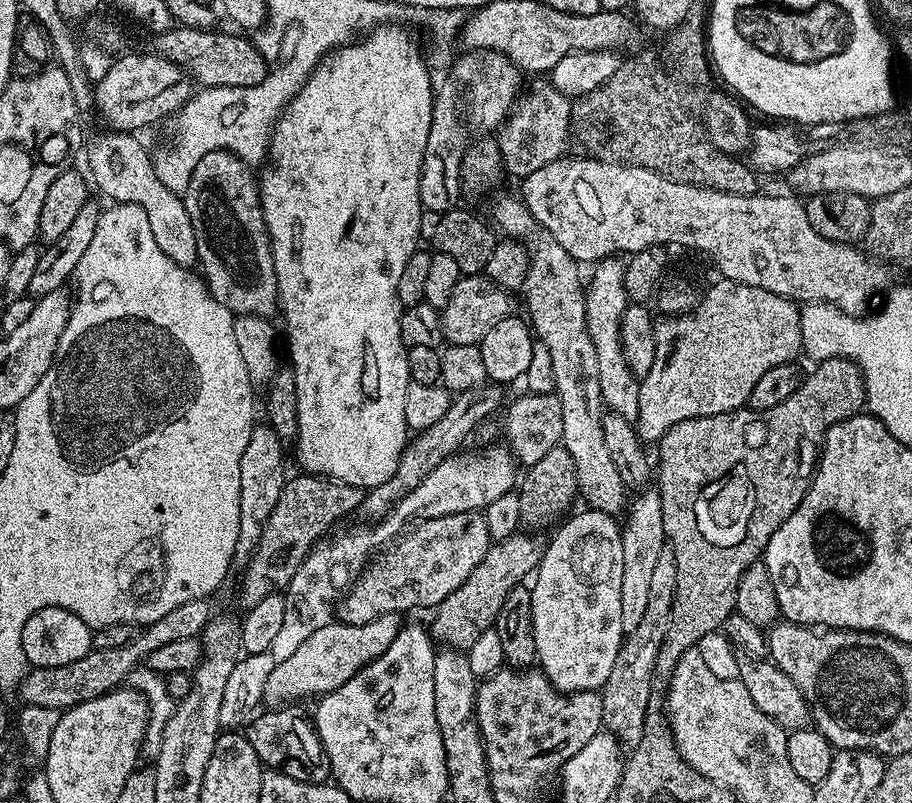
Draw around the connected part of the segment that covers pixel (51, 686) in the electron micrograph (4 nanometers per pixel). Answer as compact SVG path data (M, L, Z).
M207 599L191 600L182 606L174 606L170 614L158 618L158 622L143 625L126 646L110 646L109 648L93 647L78 662L66 662L66 666L46 666L32 668L25 672L20 681L18 695L27 706L46 706L67 710L82 702L90 702L90 698L98 698L102 694L113 691L127 681L135 668L141 667L154 650L166 646L166 642L178 642L182 638L197 638L214 615L214 609L208 605Z

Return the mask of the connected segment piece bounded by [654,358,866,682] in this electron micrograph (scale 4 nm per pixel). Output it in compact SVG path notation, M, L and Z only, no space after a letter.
M830 358L829 360L819 361L815 367L816 369L809 376L807 373L801 379L800 388L794 390L794 394L790 394L790 398L786 398L786 402L778 402L778 406L770 406L770 410L753 412L751 408L745 406L737 408L735 412L727 412L726 414L690 418L686 422L678 422L678 426L666 430L666 434L658 441L658 448L660 448L660 468L658 464L660 484L658 483L658 491L662 498L662 526L664 527L667 547L672 549L674 562L678 566L678 586L676 587L676 597L672 607L670 630L666 630L664 645L658 650L658 658L654 662L654 677L657 681L666 682L669 680L674 666L678 666L678 658L682 658L684 652L699 646L702 638L706 638L706 634L719 632L723 629L726 618L736 611L736 587L742 578L742 574L751 564L757 563L763 557L774 530L778 530L778 526L782 526L782 522L786 522L786 518L790 518L790 514L794 514L794 510L798 510L798 502L802 502L802 498L808 493L808 488L812 484L812 475L816 472L816 465L820 458L824 435L830 430L830 426L834 426L851 416L861 415L865 411L864 373L859 364L854 363L853 360Z

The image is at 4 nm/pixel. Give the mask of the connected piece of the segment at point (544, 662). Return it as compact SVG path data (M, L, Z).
M583 511L577 516L569 515L551 533L551 535L553 534L552 541L549 542L548 548L546 544L543 549L540 564L537 566L534 579L530 584L532 589L532 617L534 618L534 646L536 647L538 667L559 692L595 692L603 689L606 678L610 678L610 670L614 667L614 658L618 658L620 647L626 635L626 630L622 626L622 566L624 563L622 562L622 538L620 537L621 525L618 523L617 517L608 516L604 512Z

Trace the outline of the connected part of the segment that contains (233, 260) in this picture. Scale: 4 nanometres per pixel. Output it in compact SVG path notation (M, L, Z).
M211 152L194 167L190 184L182 197L197 239L198 268L210 294L236 316L272 318L277 315L280 306L278 278L274 270L272 245L268 243L266 222L260 209L260 185L252 172L253 169L242 163L233 152Z

